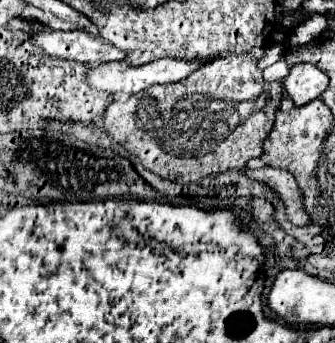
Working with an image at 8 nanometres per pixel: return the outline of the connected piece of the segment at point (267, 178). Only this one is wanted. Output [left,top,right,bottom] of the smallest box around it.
[248,166,312,226]

